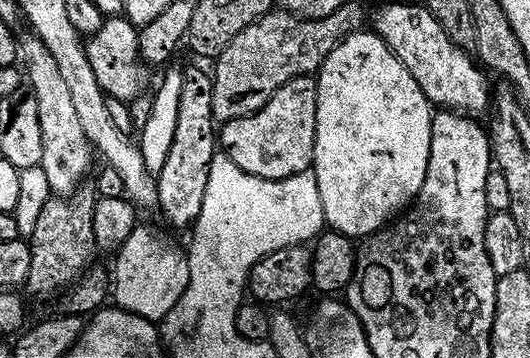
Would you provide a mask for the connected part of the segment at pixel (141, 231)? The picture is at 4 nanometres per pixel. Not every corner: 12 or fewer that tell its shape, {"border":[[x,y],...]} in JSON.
{"border":[[139,224],[113,270],[118,309],[162,323],[191,279],[187,254]]}

